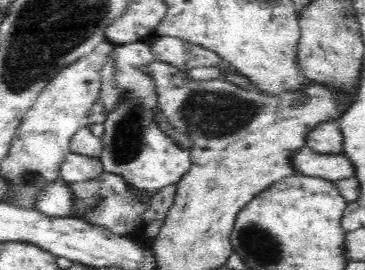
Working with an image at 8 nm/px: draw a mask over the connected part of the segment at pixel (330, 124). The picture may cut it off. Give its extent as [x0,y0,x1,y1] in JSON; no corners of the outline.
[304,115,344,154]

